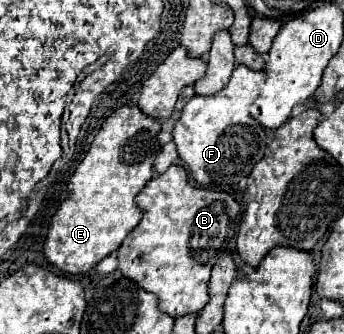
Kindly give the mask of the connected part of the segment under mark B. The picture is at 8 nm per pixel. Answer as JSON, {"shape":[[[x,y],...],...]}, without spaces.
{"shape":[[[171,165],[165,173],[153,177],[141,189],[135,201],[145,211],[145,215],[139,225],[125,237],[117,251],[119,269],[125,277],[137,281],[145,291],[155,293],[159,297],[159,307],[165,313],[173,317],[199,313],[207,305],[207,283],[211,279],[211,267],[217,263],[221,251],[231,247],[231,241],[235,241],[235,235],[239,233],[239,223],[243,217],[241,203],[231,193],[197,187],[181,165]]]}

